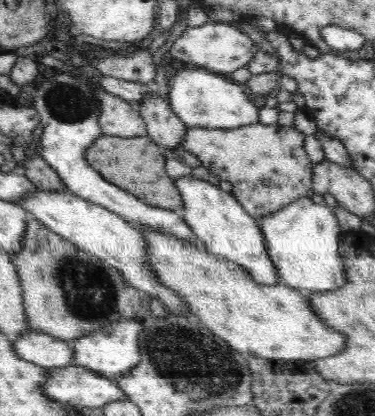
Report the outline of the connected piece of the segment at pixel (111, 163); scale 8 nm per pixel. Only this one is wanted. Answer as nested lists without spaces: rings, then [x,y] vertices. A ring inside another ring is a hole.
[[[120,136],[98,137],[84,155],[86,162],[98,171],[102,177],[113,183],[116,187],[122,187],[126,192],[140,198],[148,205],[164,209],[179,210],[183,207],[182,196],[178,192],[174,180],[165,173],[163,148],[146,136],[125,138]]]

